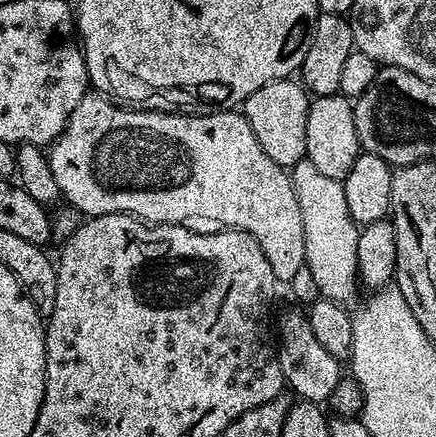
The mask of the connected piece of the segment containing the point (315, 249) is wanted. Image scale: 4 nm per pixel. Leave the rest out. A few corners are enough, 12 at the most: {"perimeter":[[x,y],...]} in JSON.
{"perimeter":[[303,158],[291,168],[302,209],[304,305],[358,288],[357,224],[341,180]]}

